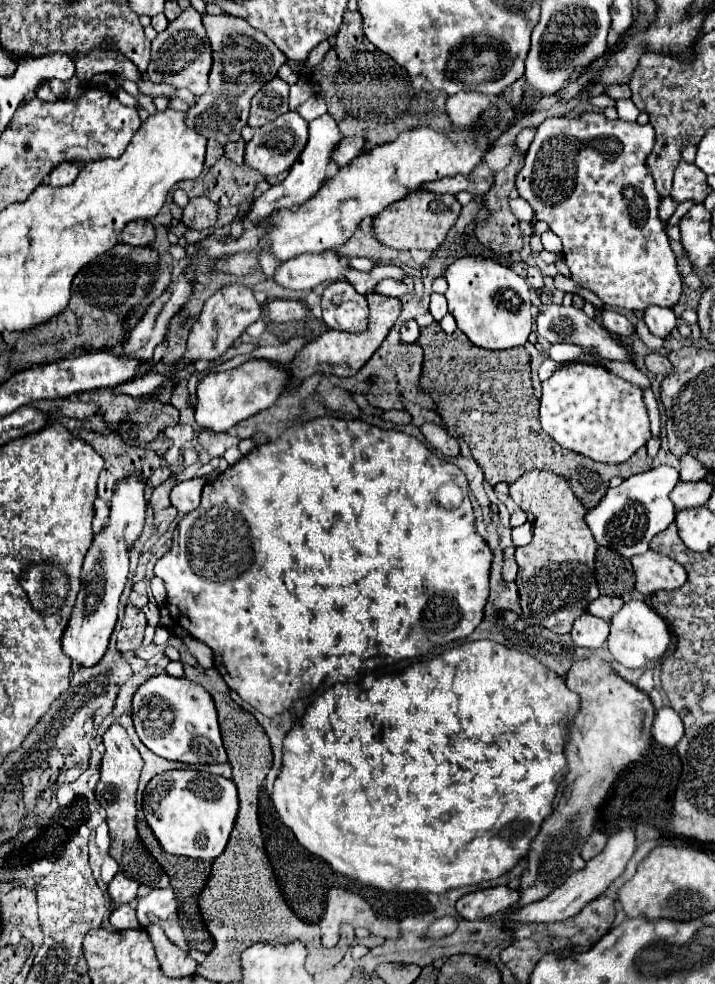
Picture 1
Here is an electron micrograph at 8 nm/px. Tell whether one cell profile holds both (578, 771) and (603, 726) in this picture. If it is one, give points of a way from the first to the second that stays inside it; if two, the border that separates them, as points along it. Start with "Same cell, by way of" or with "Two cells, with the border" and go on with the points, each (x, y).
Same cell, by way of (592, 750)

